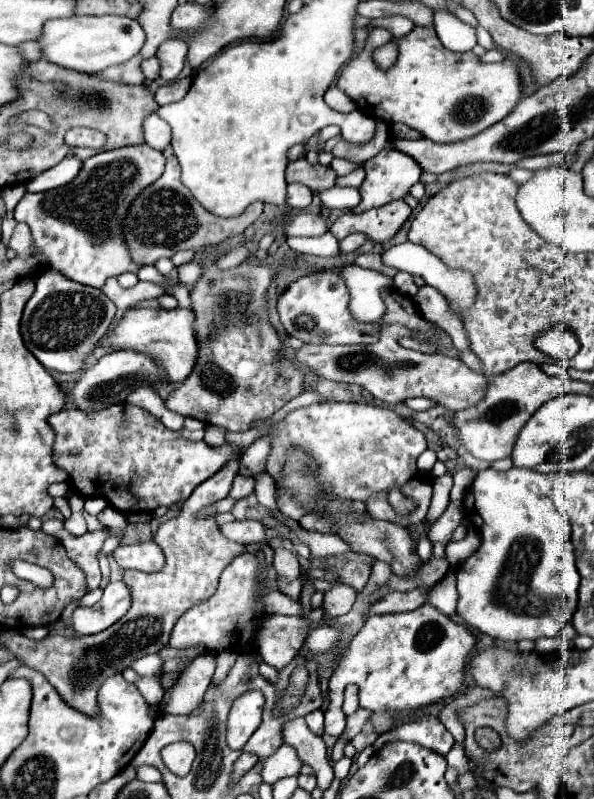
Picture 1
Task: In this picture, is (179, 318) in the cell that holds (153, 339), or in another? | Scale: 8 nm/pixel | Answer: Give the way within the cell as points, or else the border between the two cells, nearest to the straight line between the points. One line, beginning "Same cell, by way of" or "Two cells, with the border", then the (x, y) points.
Same cell, by way of (166, 332)

